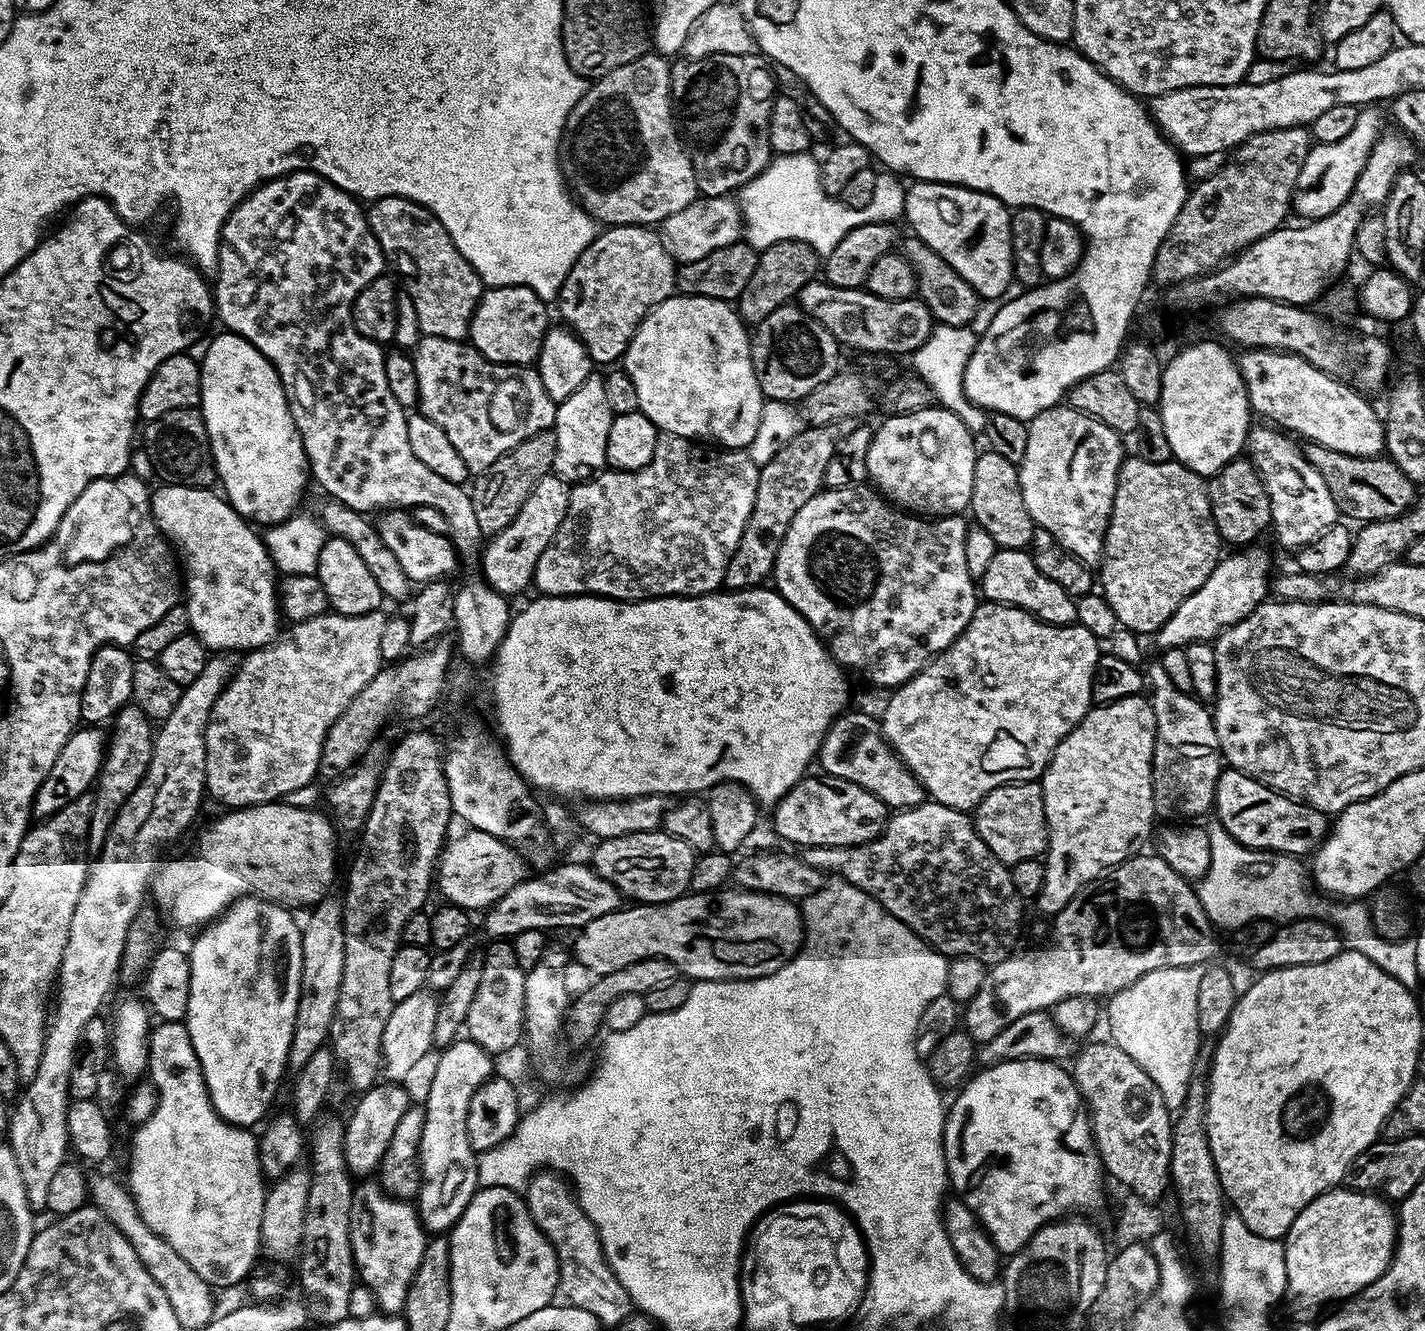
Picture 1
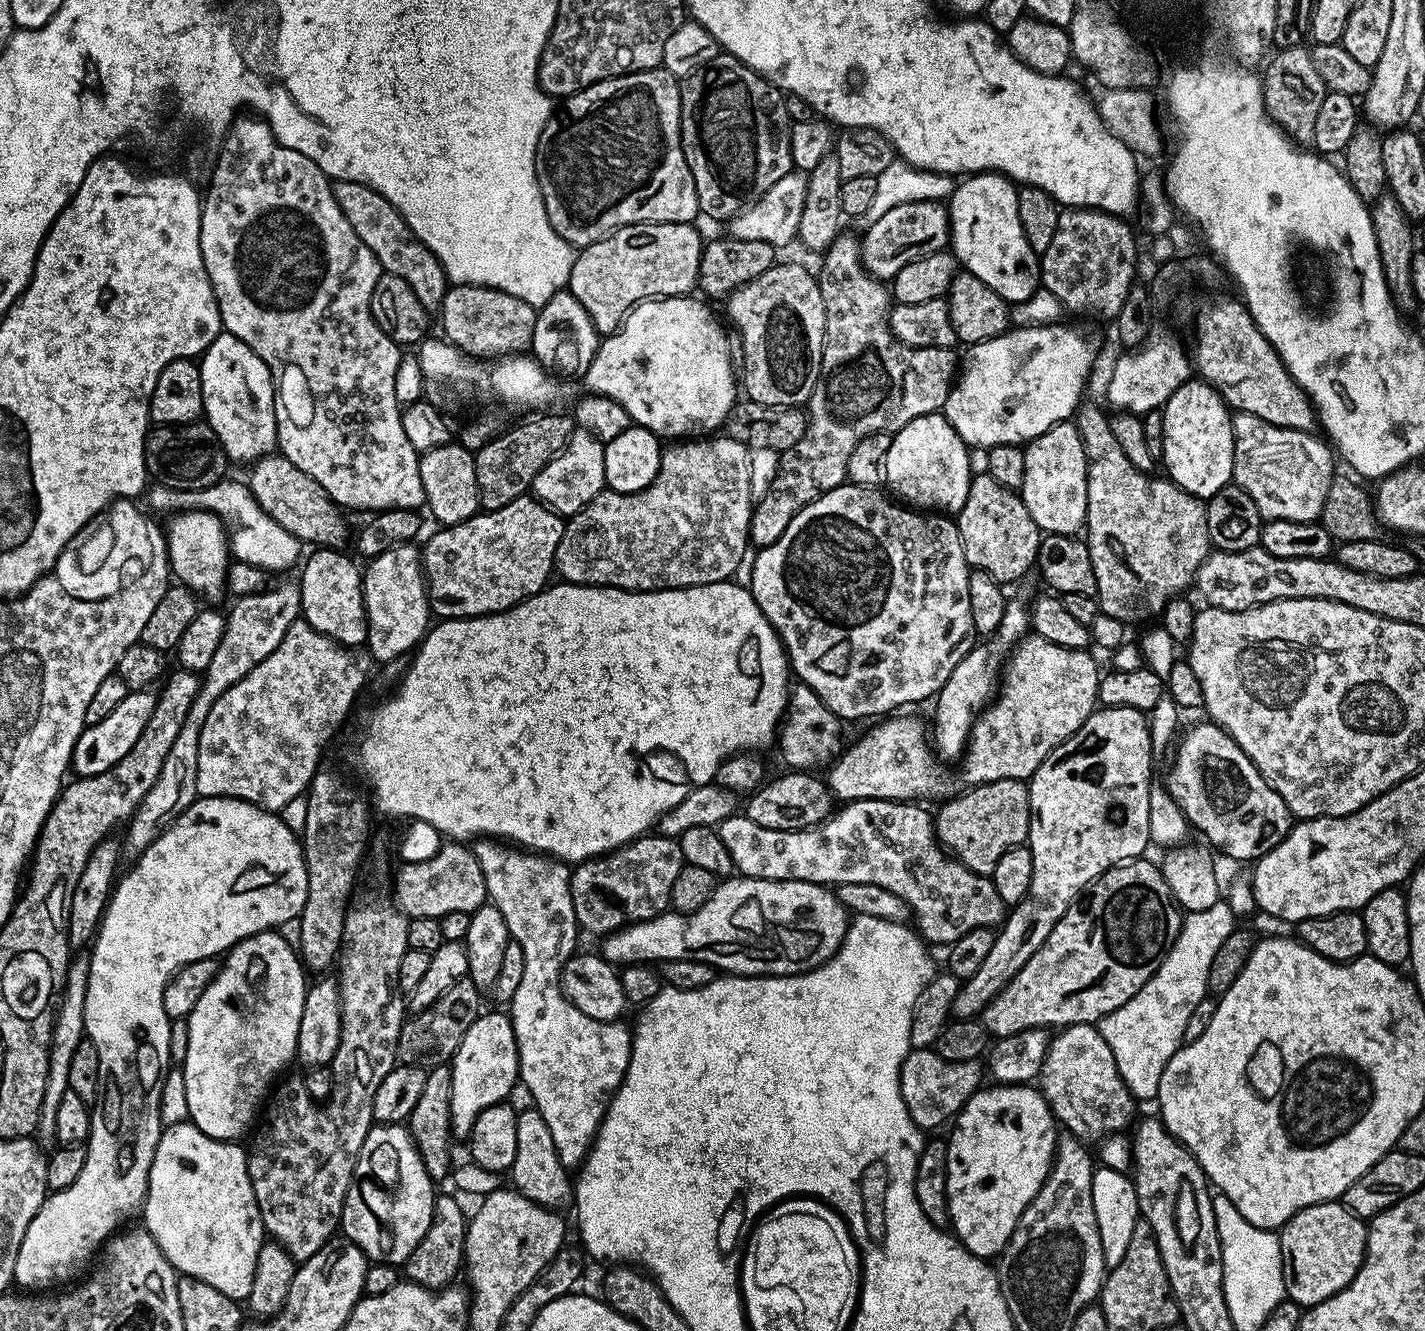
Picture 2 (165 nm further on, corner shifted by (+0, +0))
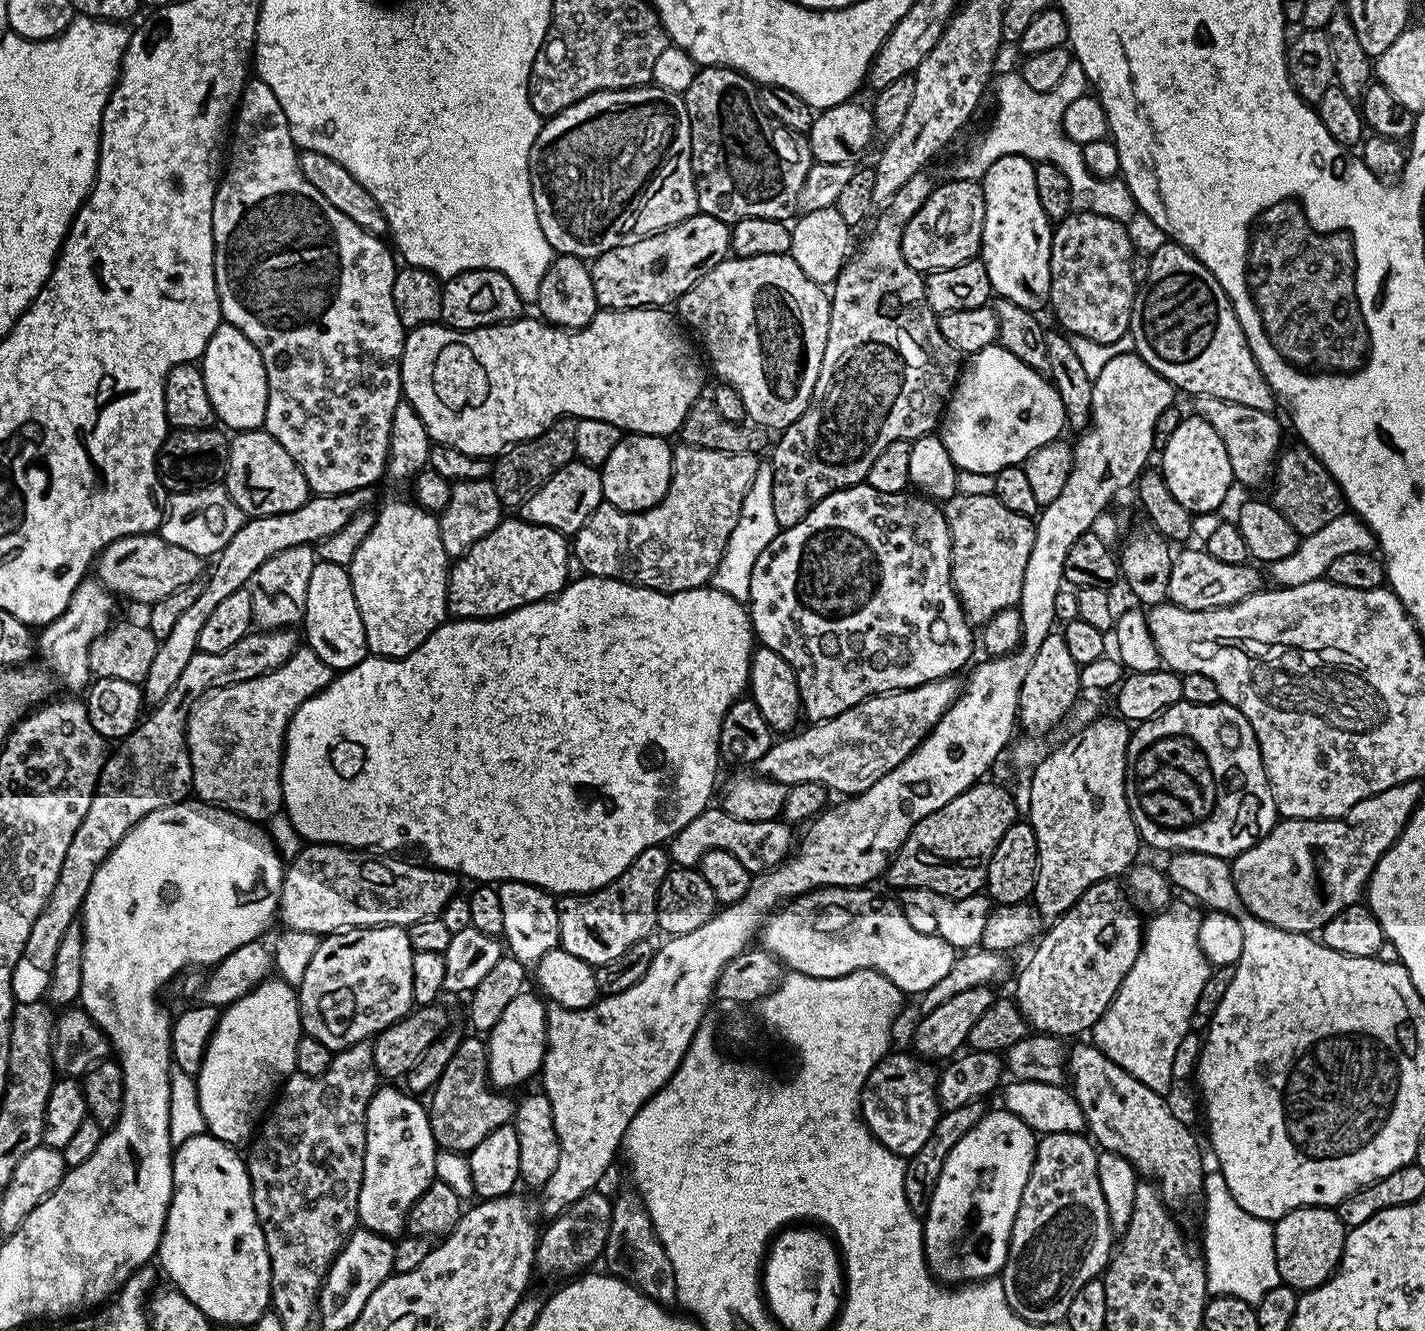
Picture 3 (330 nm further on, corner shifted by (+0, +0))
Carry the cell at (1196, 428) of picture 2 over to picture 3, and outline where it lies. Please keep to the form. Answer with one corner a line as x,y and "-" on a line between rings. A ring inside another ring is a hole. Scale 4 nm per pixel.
1199,414
1191,415
1181,419
1178,430
1170,434
1170,442
1166,442
1162,449
1162,471
1166,486
1170,486
1170,494
1174,494
1188,512
1199,514
1214,511
1227,498
1228,491
1234,488
1234,481
1230,458
1226,454
1226,446
1222,446
1222,438
1218,438
1218,430
1214,430
1214,426

